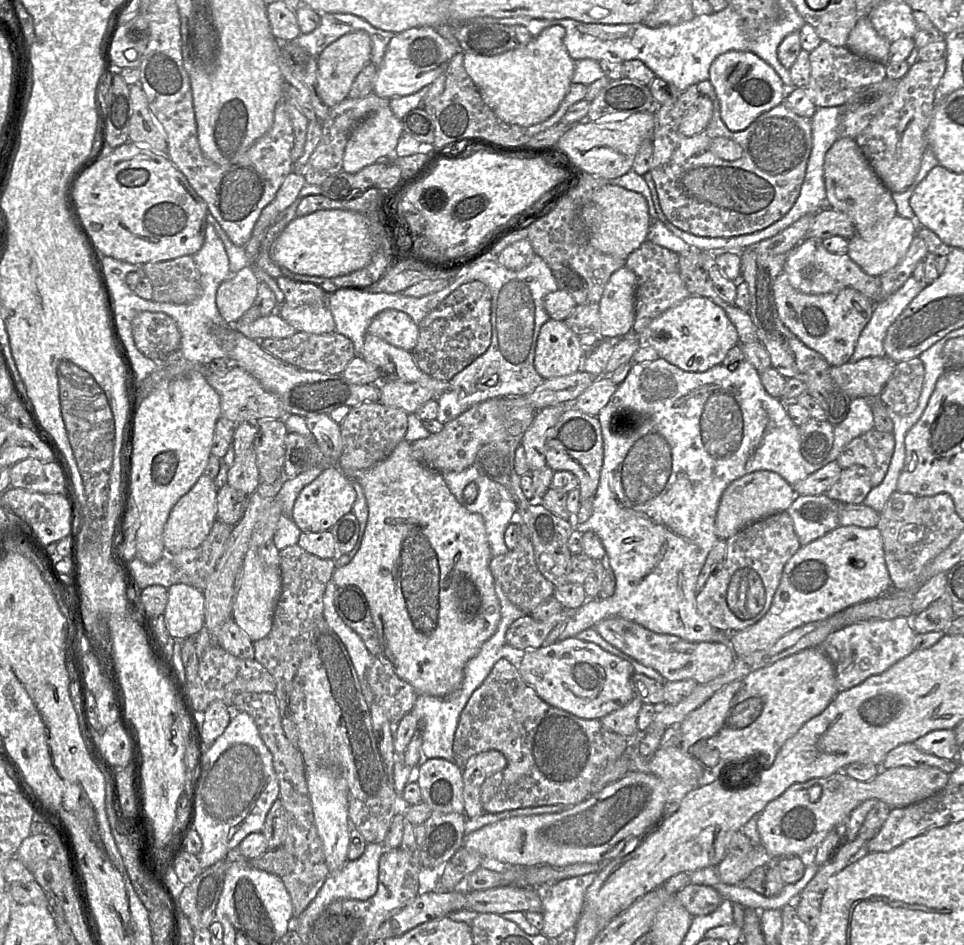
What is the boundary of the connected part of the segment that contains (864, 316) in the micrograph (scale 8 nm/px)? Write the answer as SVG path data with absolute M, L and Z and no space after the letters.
M783 272L774 283L774 297L781 322L808 348L820 353L832 367L850 361L857 340L872 317L876 304L853 288L811 295L796 290Z

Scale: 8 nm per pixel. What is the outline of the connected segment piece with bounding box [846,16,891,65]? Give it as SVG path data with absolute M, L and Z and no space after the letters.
M868 16L859 17L851 30L846 47L852 52L887 64L891 43L878 34Z

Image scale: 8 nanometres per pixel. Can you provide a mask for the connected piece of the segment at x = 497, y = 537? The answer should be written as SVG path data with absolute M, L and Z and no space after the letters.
M479 475L474 482L478 487L477 498L465 506L469 512L483 517L492 557L504 555L509 551L504 533L517 516L517 505L502 484L484 475Z

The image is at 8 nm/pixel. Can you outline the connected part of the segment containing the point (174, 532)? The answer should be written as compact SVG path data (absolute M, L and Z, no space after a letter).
M203 474L177 501L170 512L163 533L163 543L167 554L175 555L182 550L197 548L207 538L217 519L217 491L214 479Z

